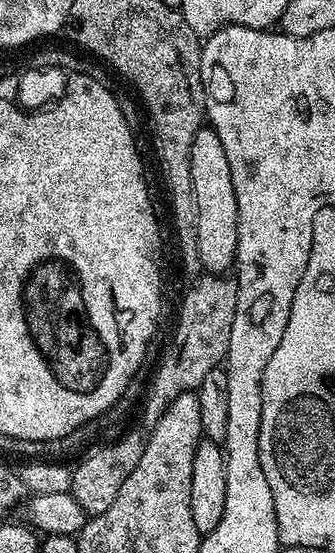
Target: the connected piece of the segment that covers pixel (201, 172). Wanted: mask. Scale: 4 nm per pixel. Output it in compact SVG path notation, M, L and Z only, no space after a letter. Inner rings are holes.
M206 124L196 132L196 140L192 140L192 188L196 192L196 248L200 252L200 264L203 271L208 274L225 275L233 271L236 266L238 256L238 209L236 208L236 188L232 188L232 168L228 168L228 156L224 156L224 144L220 141L220 136L216 136L214 127Z

